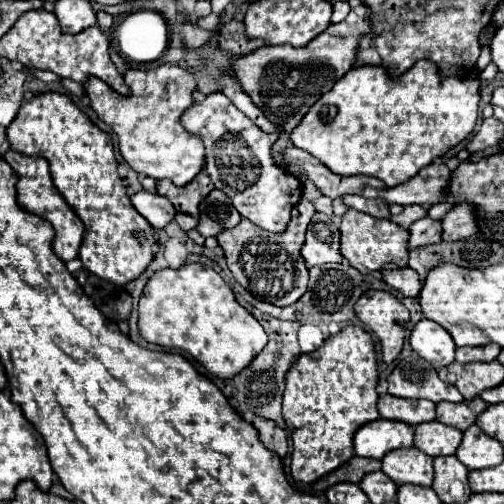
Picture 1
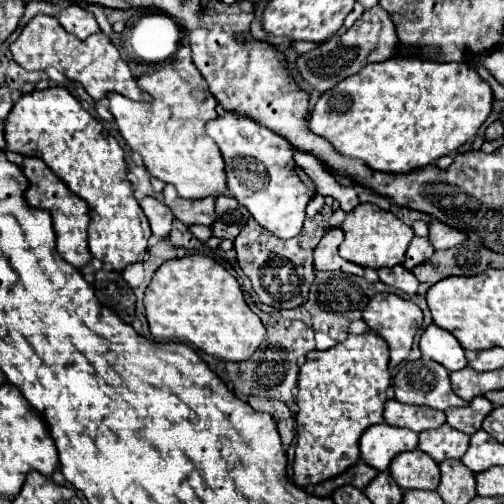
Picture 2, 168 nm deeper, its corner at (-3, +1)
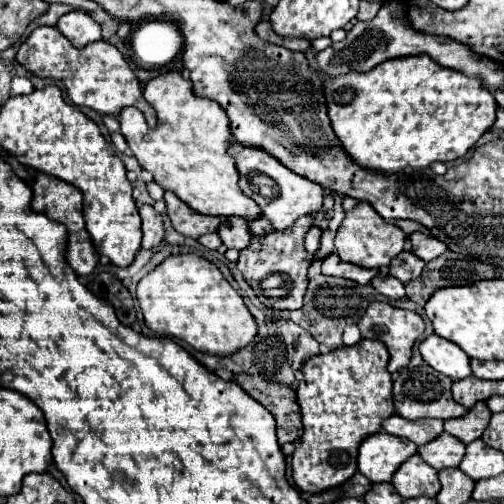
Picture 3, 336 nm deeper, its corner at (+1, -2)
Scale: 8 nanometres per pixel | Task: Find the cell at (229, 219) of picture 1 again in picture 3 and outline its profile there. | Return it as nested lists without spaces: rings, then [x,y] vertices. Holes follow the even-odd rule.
[[[224,217],[216,233],[220,235],[222,243],[228,249],[238,249],[238,251],[246,247],[250,239],[250,231],[248,231],[244,217]]]

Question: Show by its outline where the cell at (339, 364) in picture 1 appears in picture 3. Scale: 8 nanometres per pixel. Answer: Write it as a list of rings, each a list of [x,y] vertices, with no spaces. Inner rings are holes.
[[[362,339],[352,347],[340,347],[328,355],[314,355],[302,367],[302,381],[298,383],[296,399],[302,413],[304,433],[296,439],[296,451],[292,455],[292,479],[304,493],[320,493],[324,489],[338,487],[356,473],[358,445],[364,437],[382,429],[382,421],[394,413],[392,405],[392,379],[386,369],[388,349],[382,341]]]

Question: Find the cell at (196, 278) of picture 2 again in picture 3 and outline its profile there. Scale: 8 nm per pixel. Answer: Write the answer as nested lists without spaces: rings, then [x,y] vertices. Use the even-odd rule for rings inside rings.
[[[174,255],[164,259],[140,279],[136,295],[150,331],[178,337],[202,353],[232,355],[256,337],[256,323],[242,297],[204,257]]]

